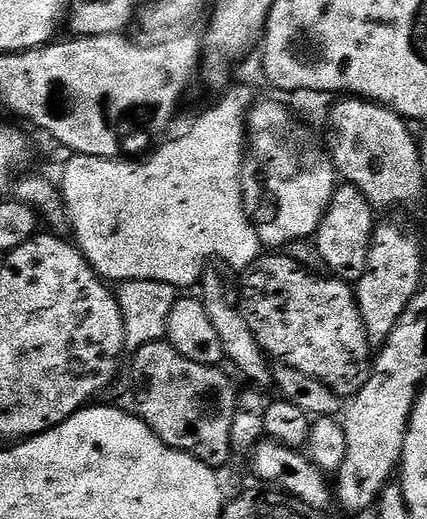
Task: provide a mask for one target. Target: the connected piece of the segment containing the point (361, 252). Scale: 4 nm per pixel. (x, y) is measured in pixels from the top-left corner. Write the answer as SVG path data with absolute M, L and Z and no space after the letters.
M342 183L334 190L328 211L318 228L316 242L322 258L328 263L330 273L337 280L357 283L360 275L364 275L364 267L368 267L368 251L376 224L374 213L375 206L371 205L369 199L354 185Z

